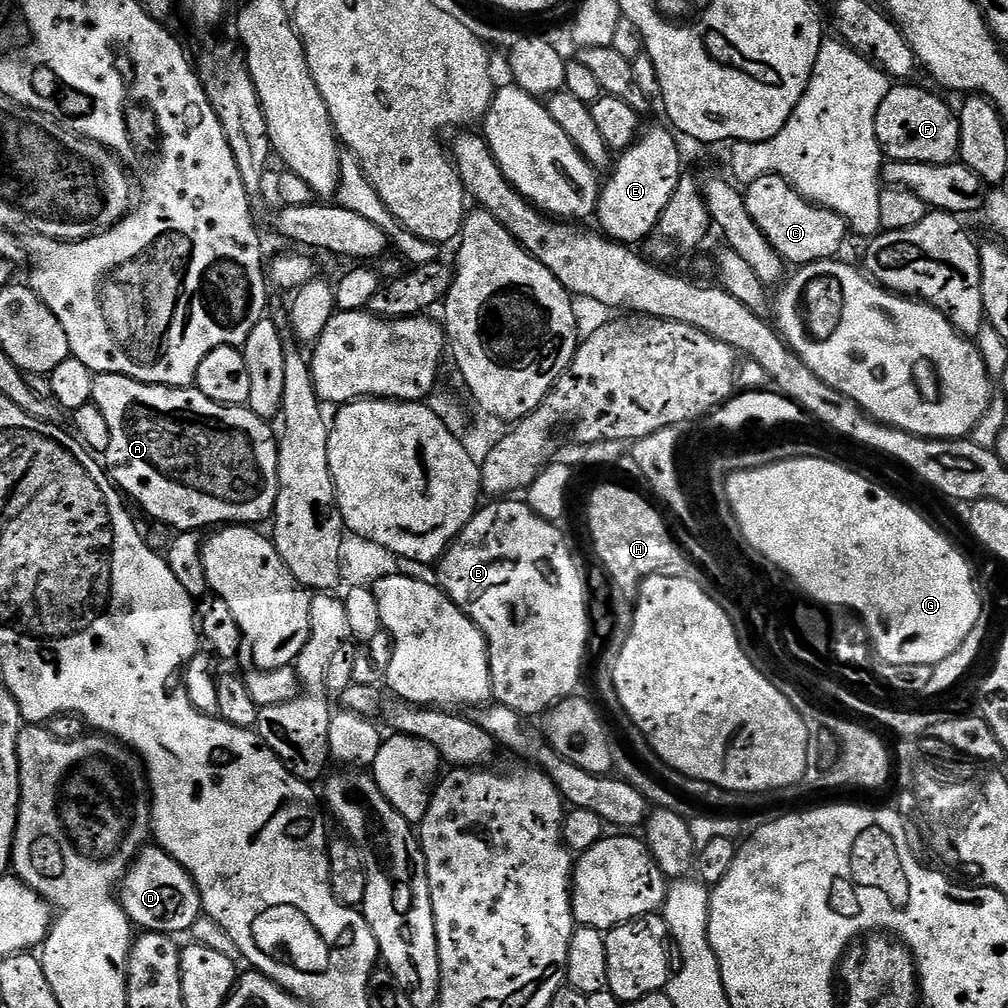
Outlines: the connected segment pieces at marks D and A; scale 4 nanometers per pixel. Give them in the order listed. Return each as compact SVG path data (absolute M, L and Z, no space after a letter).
M158 846L140 849L118 885L118 899L133 925L150 932L187 933L202 914L200 891L196 889L190 874Z
M102 372L96 376L94 390L92 391L92 403L102 410L102 415L106 418L106 423L110 425L110 450L106 457L106 471L109 480L116 485L117 489L129 501L140 504L140 508L148 516L153 516L160 524L169 524L180 532L191 532L193 530L203 530L211 524L215 526L256 526L259 520L264 520L273 515L276 510L276 495L280 487L278 486L278 436L273 425L269 421L258 418L247 406L229 406L219 404L206 394L202 394L194 386L187 388L167 388L165 384L143 384L129 376L122 374L110 374Z

